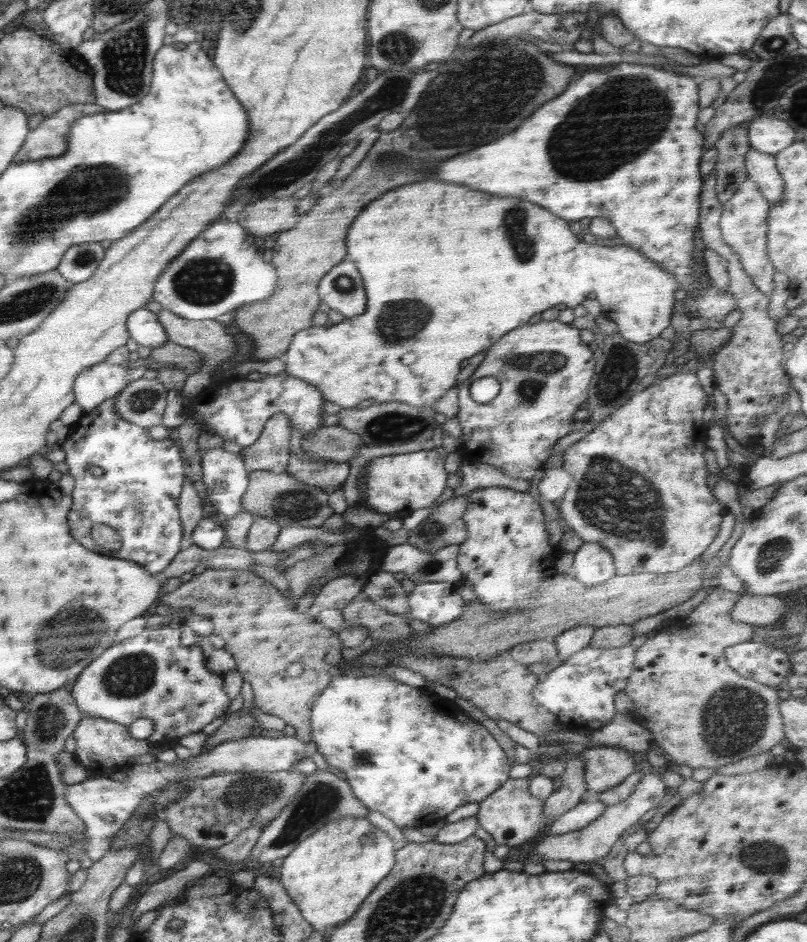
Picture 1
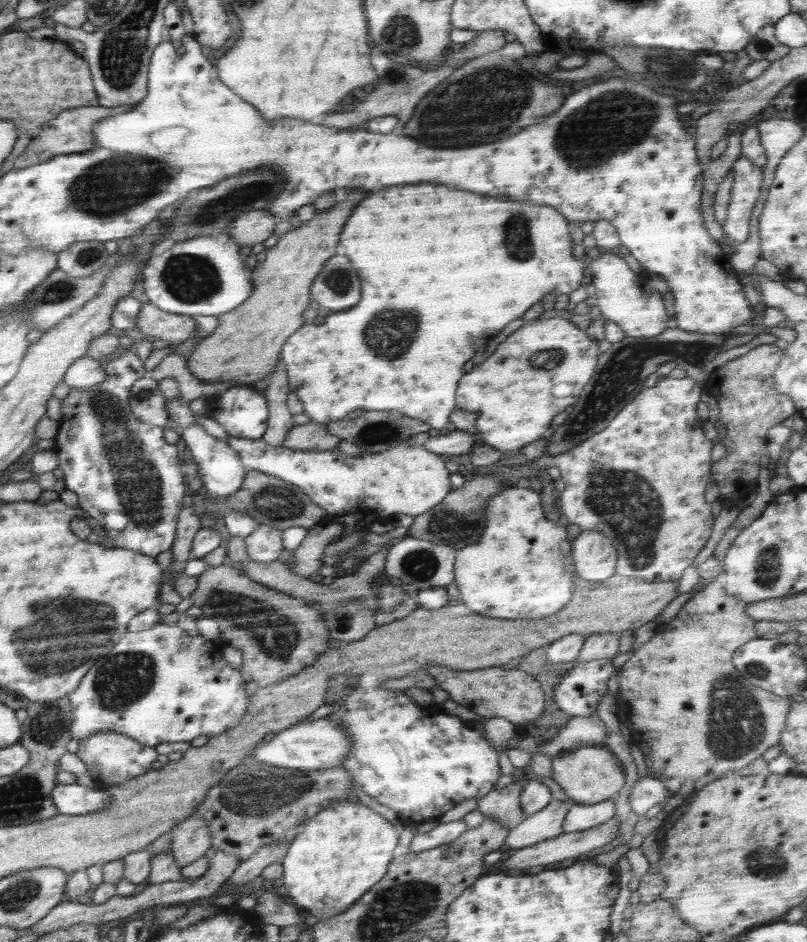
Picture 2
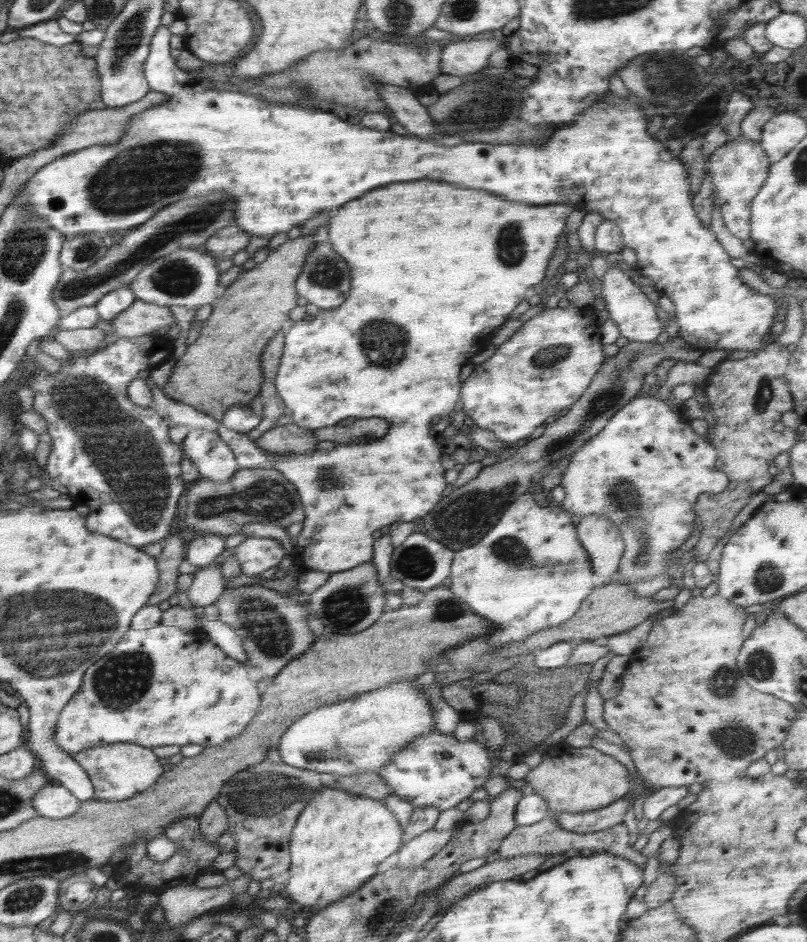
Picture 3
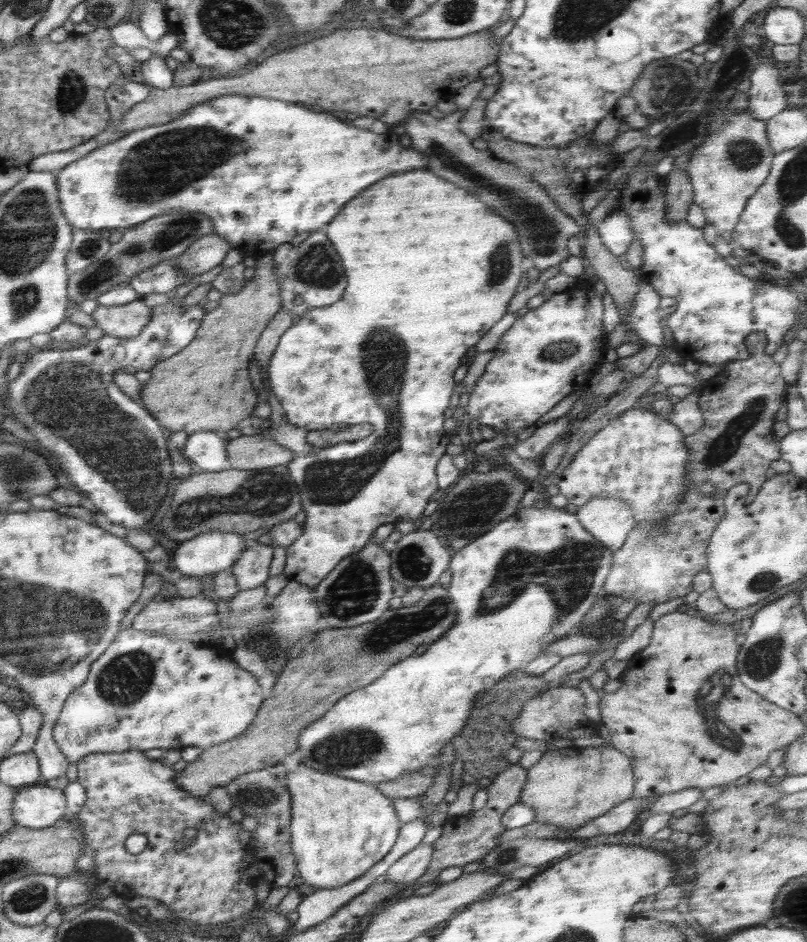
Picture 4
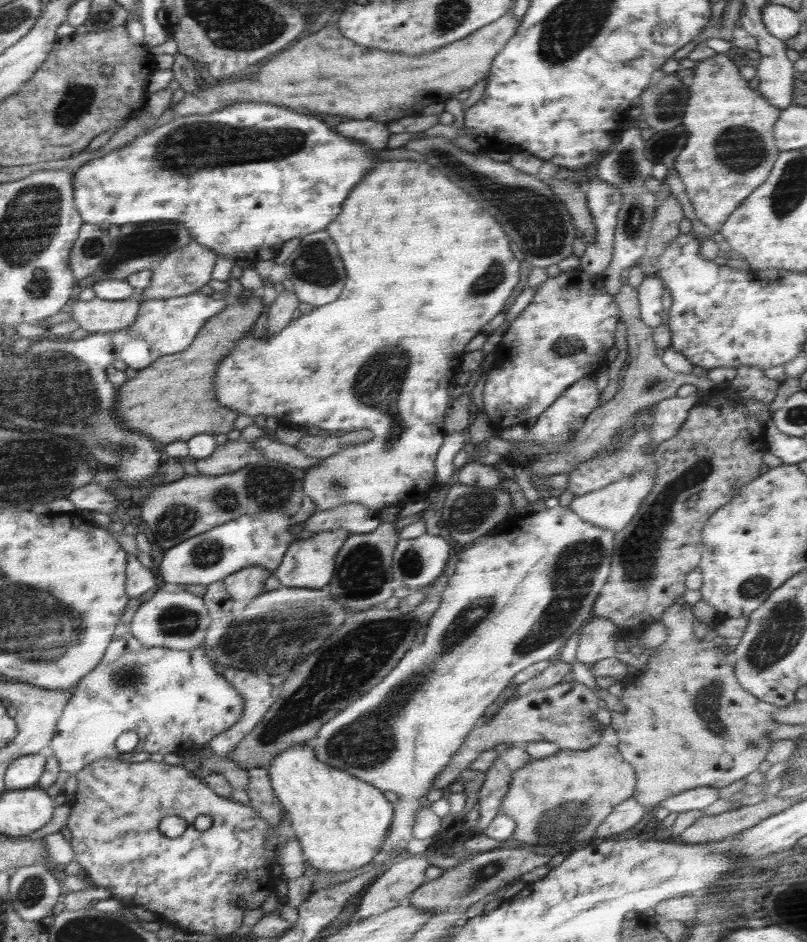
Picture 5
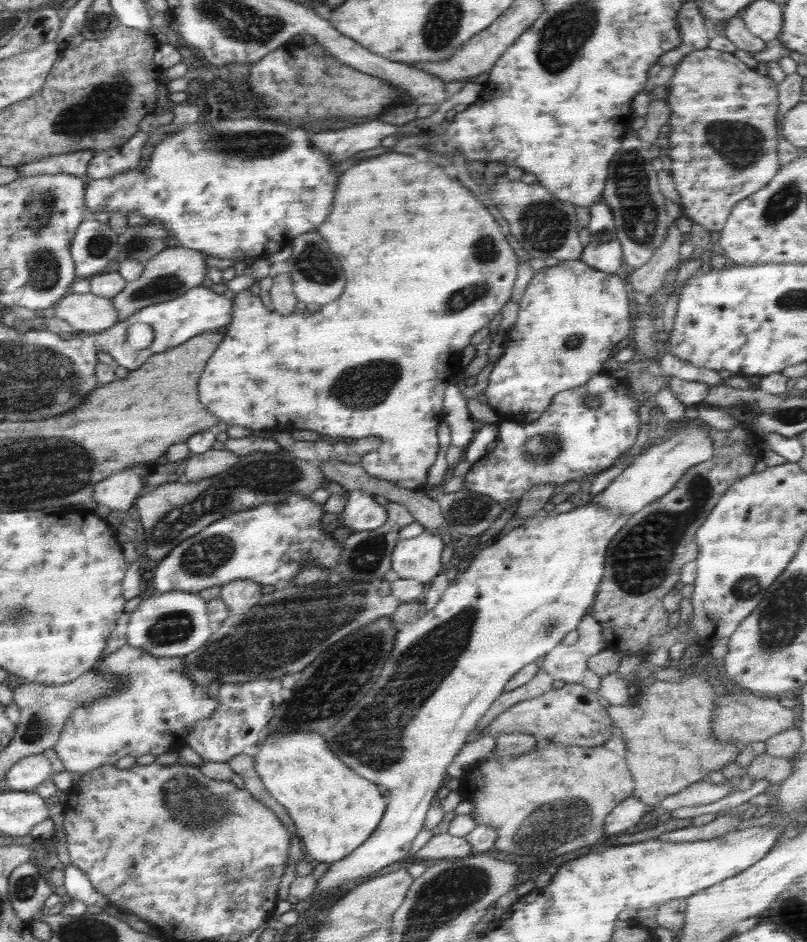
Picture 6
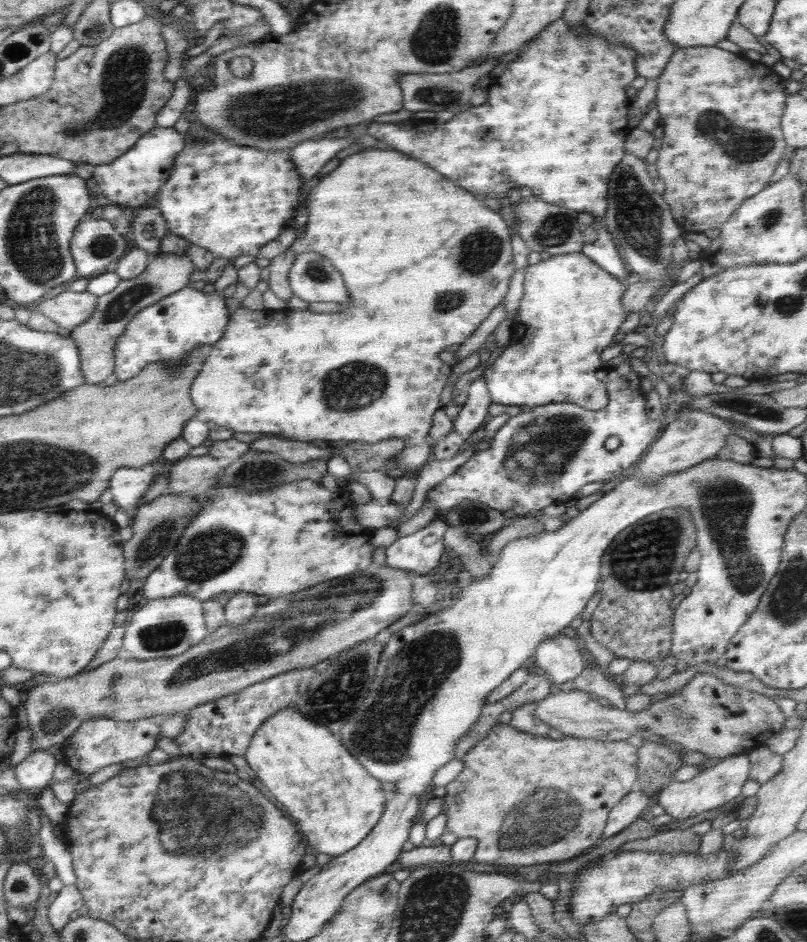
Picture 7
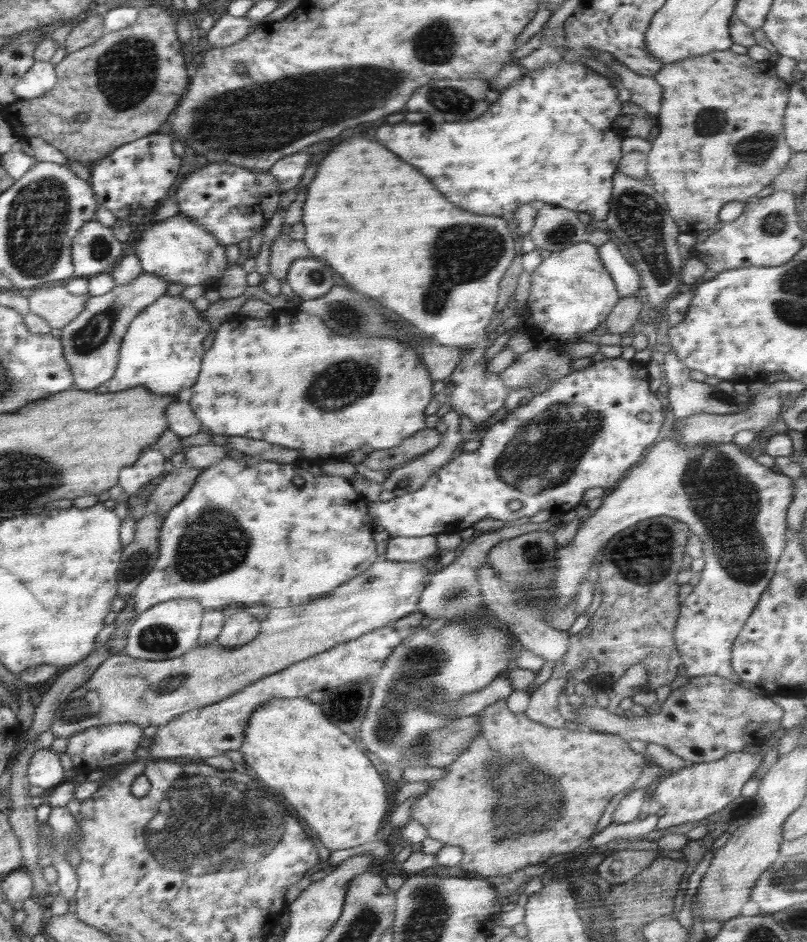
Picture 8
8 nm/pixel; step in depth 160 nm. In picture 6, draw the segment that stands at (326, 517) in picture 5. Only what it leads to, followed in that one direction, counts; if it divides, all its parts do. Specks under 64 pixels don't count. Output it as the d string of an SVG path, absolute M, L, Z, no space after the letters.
M362 490L349 491L348 502L344 511L340 512L340 526L349 528L353 533L373 531L386 524L388 520L387 507L374 500L374 494Z

